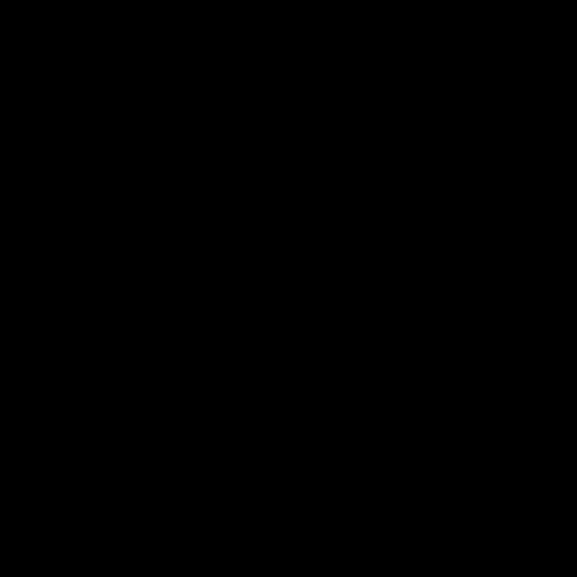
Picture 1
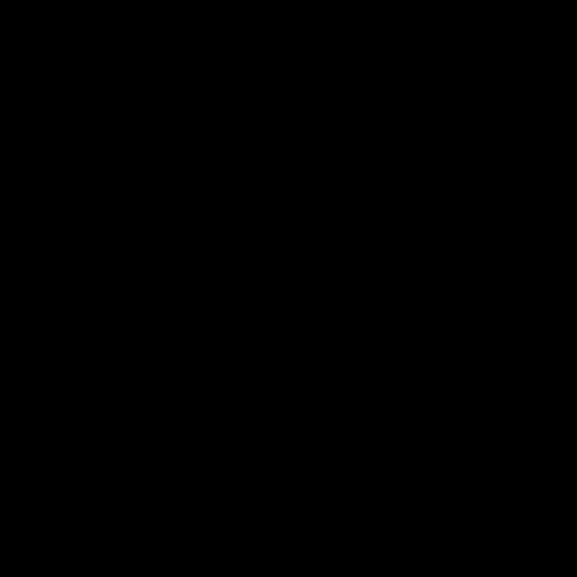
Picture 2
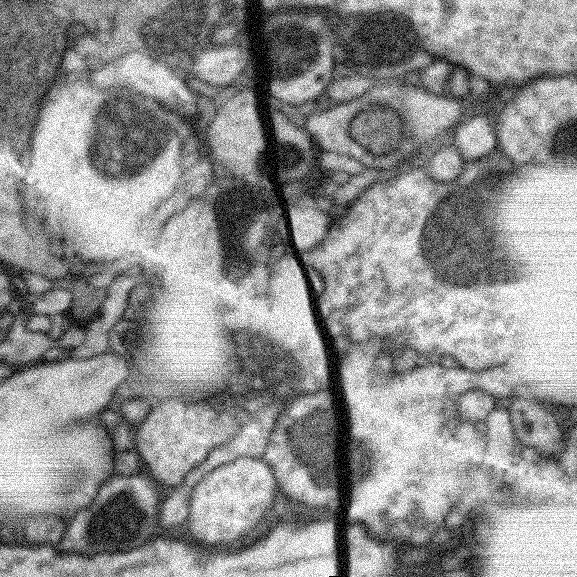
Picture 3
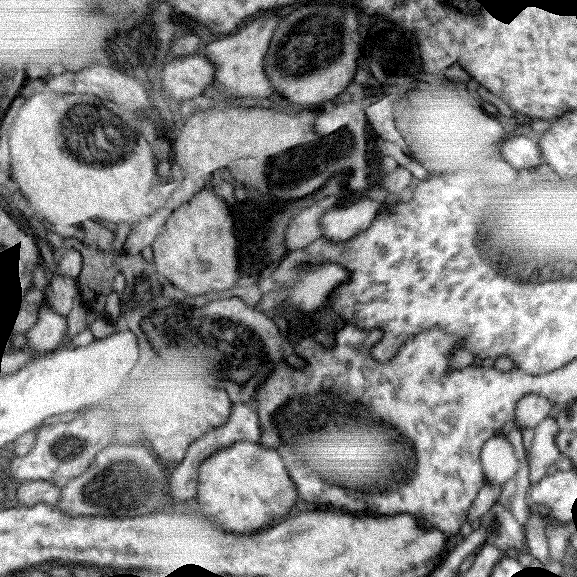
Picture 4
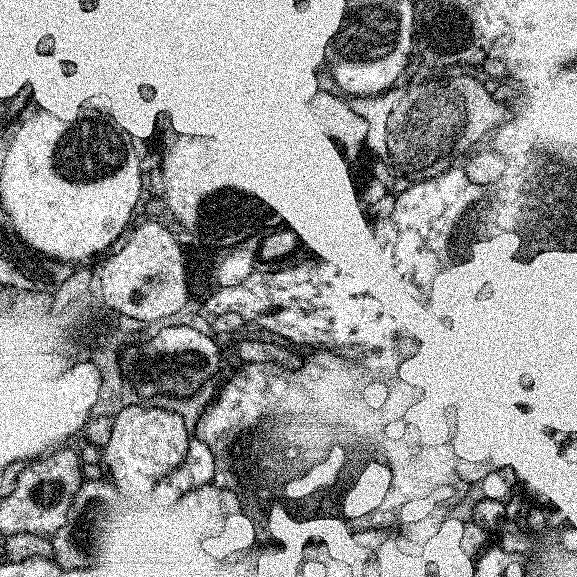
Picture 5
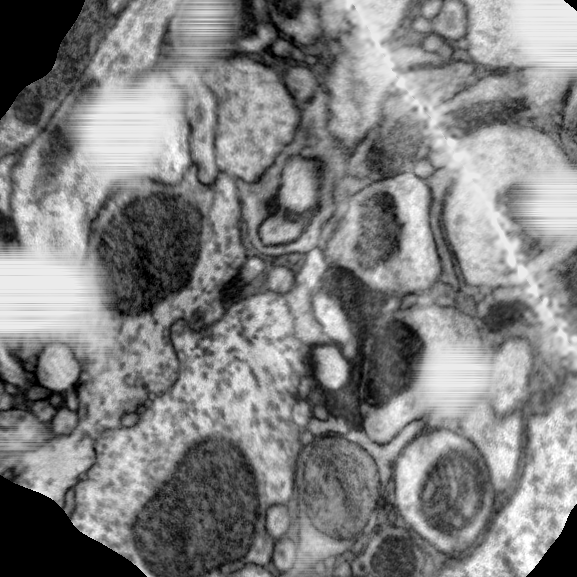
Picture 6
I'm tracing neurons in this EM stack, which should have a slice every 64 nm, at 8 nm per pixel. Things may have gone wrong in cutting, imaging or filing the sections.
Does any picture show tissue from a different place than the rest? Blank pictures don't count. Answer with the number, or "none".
none

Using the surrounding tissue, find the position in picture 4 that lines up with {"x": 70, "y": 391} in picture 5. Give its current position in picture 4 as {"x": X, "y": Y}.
{"x": 114, "y": 353}

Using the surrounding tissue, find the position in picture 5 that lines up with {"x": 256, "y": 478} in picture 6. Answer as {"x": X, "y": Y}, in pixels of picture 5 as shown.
{"x": 467, "y": 213}

